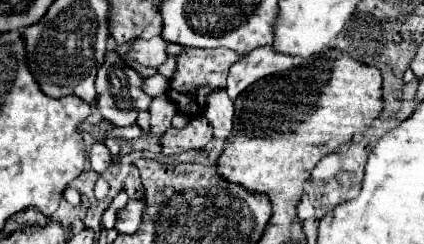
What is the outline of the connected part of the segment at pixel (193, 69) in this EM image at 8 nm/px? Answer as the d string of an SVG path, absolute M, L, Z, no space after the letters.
M183 48L181 54L177 54L175 58L177 58L177 70L169 78L169 88L165 94L177 106L177 112L181 112L189 118L195 118L203 112L209 92L225 88L225 78L229 74L229 68L233 66L233 62L237 62L241 58L241 54L235 54L225 48L217 48L217 50Z

